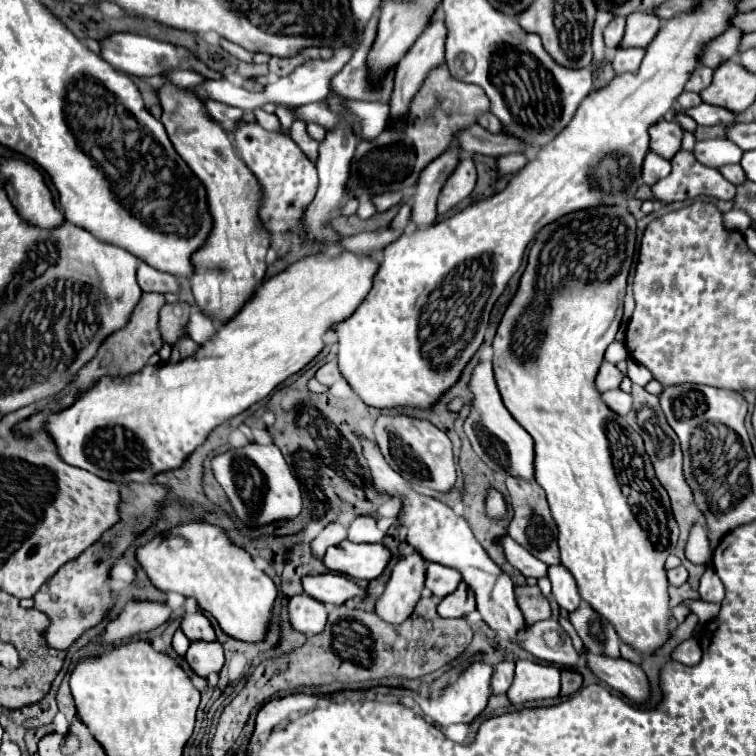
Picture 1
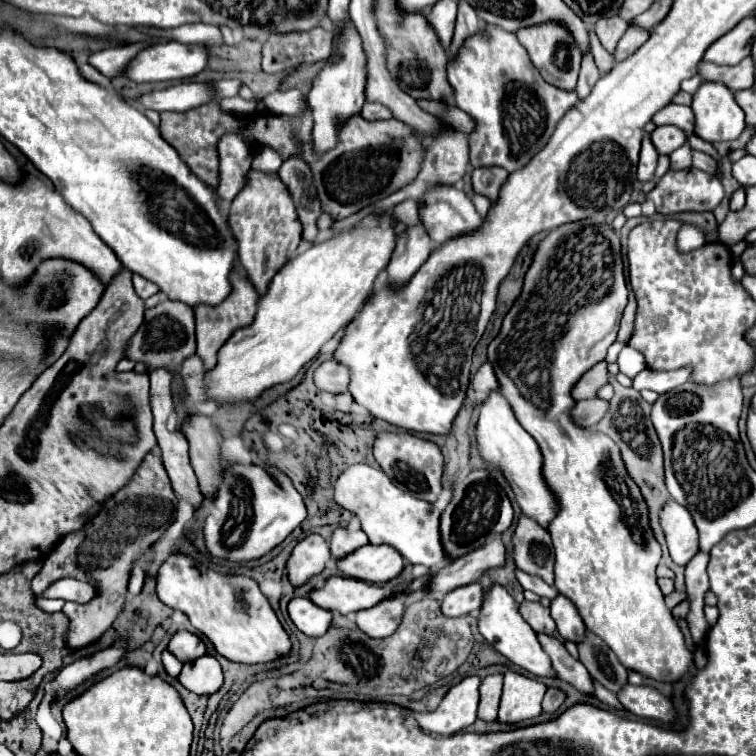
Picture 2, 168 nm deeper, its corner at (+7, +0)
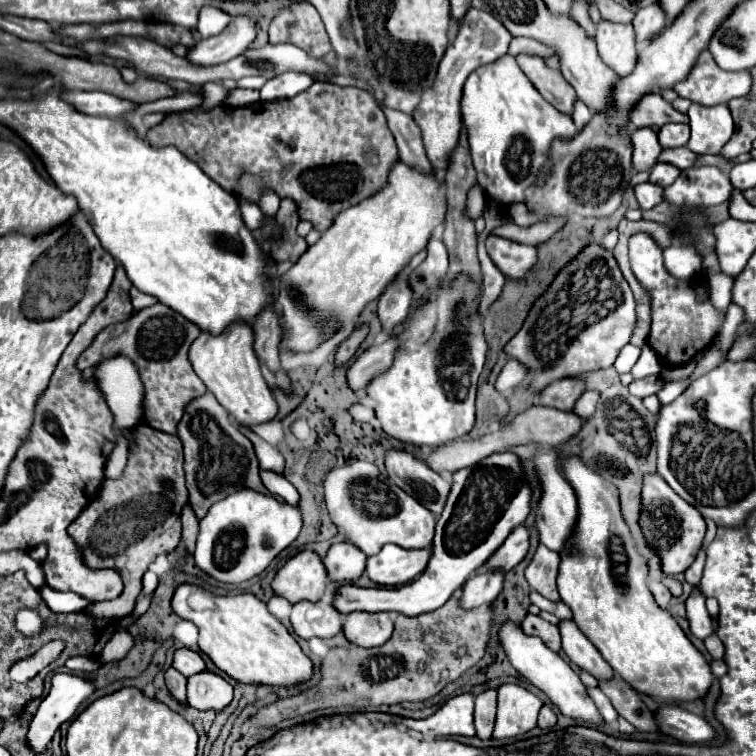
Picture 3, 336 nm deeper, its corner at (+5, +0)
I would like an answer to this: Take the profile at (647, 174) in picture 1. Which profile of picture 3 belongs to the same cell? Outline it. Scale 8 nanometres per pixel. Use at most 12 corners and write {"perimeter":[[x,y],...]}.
{"perimeter":[[651,128],[633,130],[633,166],[647,172],[661,146]]}

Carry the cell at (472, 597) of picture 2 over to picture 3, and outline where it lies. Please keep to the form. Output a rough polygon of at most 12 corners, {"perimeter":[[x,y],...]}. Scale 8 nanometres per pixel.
{"perimeter":[[503,572],[475,574],[463,584],[459,604],[491,604],[503,588]]}

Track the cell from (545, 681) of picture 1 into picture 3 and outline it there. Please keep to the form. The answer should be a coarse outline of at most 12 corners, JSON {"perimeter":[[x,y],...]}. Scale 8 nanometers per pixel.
{"perimeter":[[519,684],[499,686],[495,738],[537,726],[543,702]]}

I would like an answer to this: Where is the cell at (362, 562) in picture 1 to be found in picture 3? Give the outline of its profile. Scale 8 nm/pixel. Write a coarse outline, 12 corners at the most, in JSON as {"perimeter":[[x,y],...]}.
{"perimeter":[[385,544],[367,558],[379,586],[401,586],[425,570],[427,550]]}

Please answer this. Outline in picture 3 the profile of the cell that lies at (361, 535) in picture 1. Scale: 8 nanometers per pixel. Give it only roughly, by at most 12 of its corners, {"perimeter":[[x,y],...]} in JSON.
{"perimeter":[[337,542],[325,556],[329,580],[347,584],[365,570],[365,552]]}

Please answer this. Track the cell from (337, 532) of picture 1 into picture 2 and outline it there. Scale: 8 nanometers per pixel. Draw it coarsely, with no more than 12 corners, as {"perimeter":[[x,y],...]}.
{"perimeter":[[317,534],[301,540],[287,578],[299,588],[325,570],[329,542]]}

